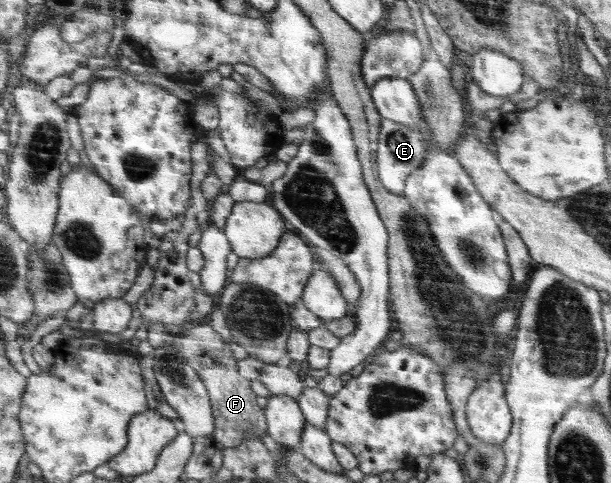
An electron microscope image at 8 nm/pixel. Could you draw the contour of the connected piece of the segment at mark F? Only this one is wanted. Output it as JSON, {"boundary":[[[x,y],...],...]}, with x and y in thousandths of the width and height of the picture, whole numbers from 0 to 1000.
{"boundary":[[[244,667],[242,704],[252,723],[283,714],[296,723],[327,774],[329,787],[334,791],[339,812],[344,816],[349,853],[354,861],[354,896],[349,905],[358,913],[368,928],[390,925],[404,901],[417,901],[426,911],[430,909],[437,894],[437,872],[434,855],[422,836],[419,836],[419,814],[409,801],[411,787],[393,776],[388,766],[388,743],[383,741],[375,712],[365,698],[350,685],[350,679],[340,671],[327,671],[318,677],[304,694],[285,696],[270,685],[270,677],[264,667]]]}

